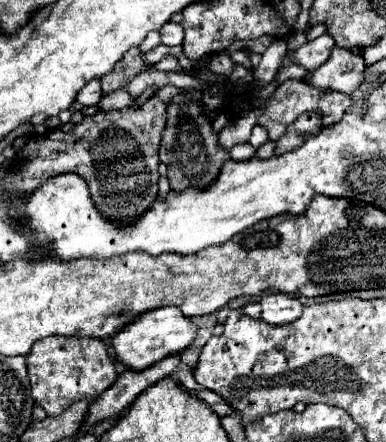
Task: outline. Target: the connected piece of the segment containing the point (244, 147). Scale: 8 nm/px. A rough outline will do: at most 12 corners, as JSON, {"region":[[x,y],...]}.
{"region":[[238,144],[230,150],[232,160],[254,158],[250,144]]}

